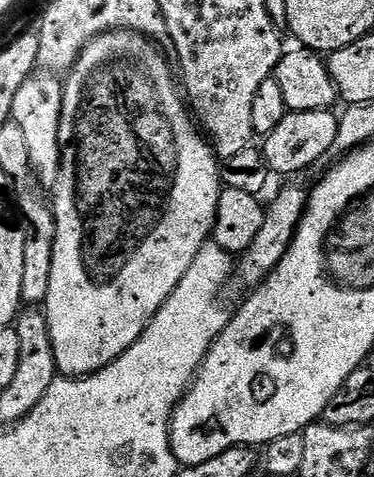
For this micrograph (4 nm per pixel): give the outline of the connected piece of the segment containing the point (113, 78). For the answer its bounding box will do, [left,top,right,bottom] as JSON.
[45,28,221,378]

